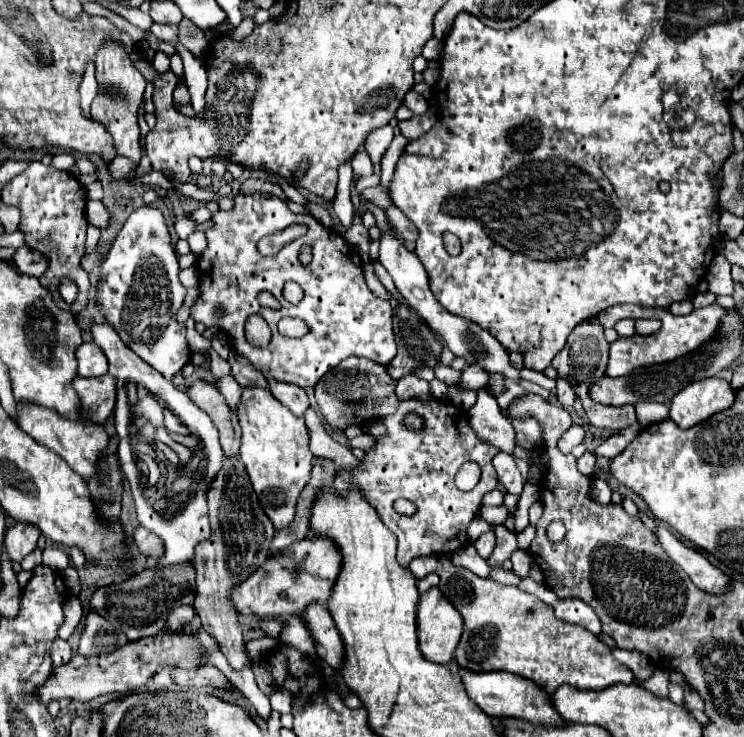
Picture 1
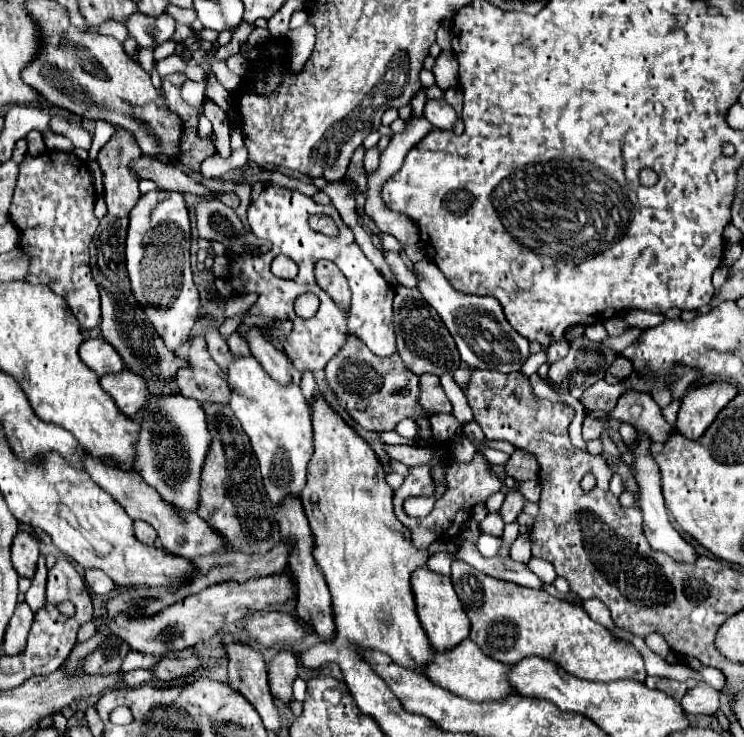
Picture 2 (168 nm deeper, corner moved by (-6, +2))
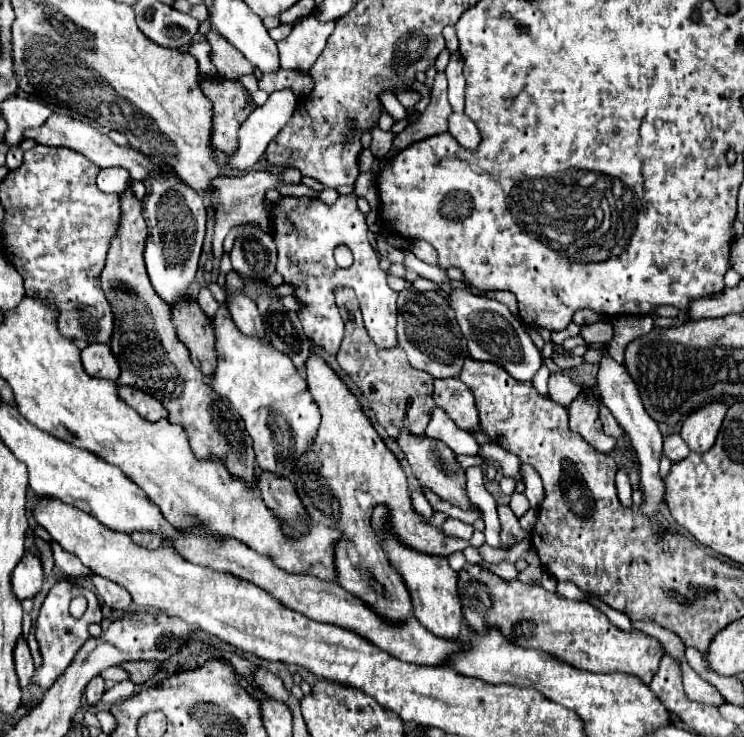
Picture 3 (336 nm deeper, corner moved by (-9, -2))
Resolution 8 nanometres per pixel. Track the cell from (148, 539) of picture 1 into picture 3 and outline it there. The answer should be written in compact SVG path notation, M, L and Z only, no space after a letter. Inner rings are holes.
M135 531L131 537L133 537L141 547L147 547L147 549L157 549L157 547L163 545L163 539L161 539L157 533L153 533L153 531Z

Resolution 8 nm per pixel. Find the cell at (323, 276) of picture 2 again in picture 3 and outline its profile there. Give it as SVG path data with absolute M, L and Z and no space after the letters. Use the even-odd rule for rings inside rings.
M351 287L335 289L335 303L345 321L345 339L337 353L339 367L353 379L353 383L361 389L363 397L369 401L369 407L379 419L379 425L387 431L389 437L397 439L401 431L409 431L411 435L419 435L427 429L433 409L437 407L433 401L433 377L429 373L417 371L409 365L403 349L377 349L373 341L369 341L367 331L363 327L363 319L359 313L357 295Z

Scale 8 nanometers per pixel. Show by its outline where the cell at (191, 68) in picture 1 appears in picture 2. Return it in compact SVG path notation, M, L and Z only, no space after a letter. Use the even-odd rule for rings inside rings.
M136 11L132 13L132 17L124 21L124 25L128 29L128 35L140 47L150 47L150 49L170 41L176 31L176 21L168 13L162 13L160 17L148 17Z

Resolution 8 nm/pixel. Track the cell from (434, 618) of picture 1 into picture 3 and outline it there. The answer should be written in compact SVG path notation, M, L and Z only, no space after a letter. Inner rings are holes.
M381 505L373 513L373 527L377 527L377 535L381 537L381 541L385 545L385 551L391 559L391 565L405 579L405 585L407 585L411 601L413 601L415 619L427 631L431 631L435 637L457 639L461 635L461 627L463 627L465 617L463 617L461 601L459 601L459 595L457 595L457 573L447 565L447 559L409 551L405 545L395 541L395 537L385 527L385 509Z

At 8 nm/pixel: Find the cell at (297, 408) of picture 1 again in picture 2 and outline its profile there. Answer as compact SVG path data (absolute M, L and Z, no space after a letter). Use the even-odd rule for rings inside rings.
M250 327L244 333L244 339L248 341L252 355L262 363L272 379L276 379L278 383L300 383L298 369L294 369L294 365L288 361L288 357L284 357L282 351L278 351L268 339L264 339L258 327Z

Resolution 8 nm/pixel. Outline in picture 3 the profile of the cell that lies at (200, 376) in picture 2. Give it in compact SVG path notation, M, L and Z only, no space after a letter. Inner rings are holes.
M185 299L179 303L179 307L171 309L171 321L177 327L179 339L189 349L191 363L199 367L199 371L205 377L211 377L215 373L217 365L217 353L215 353L215 335L213 327L199 309L197 303L191 299Z

